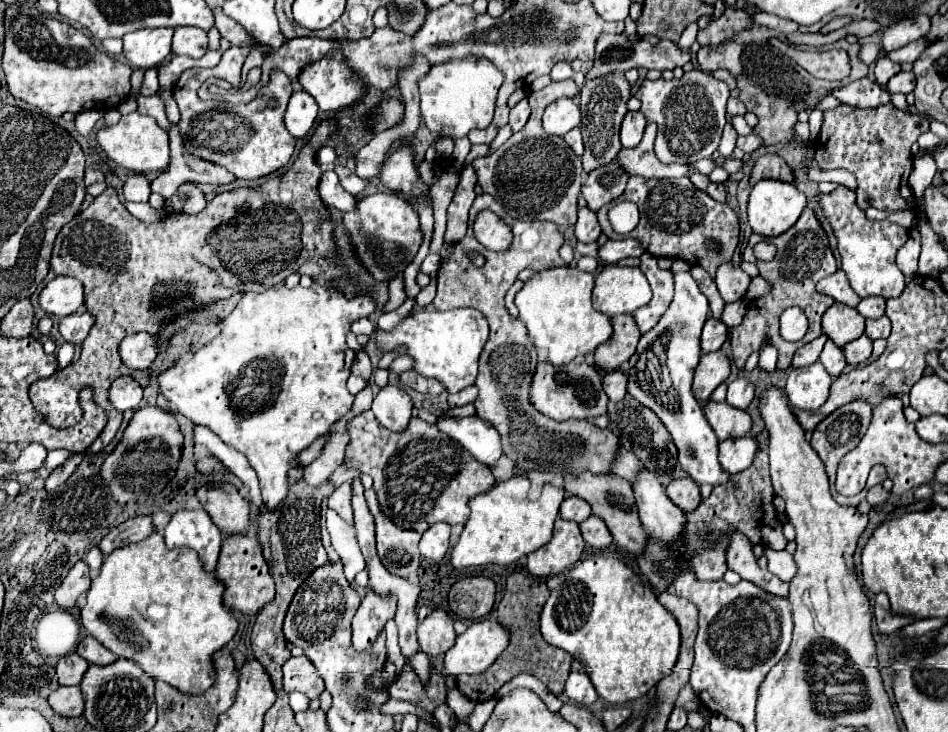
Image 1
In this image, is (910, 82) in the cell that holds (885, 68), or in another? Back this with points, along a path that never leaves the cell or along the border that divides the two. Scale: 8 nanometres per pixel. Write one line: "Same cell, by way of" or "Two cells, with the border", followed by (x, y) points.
Two cells, with the border (885, 87), (886, 84), (888, 84), (888, 82), (896, 74), (898, 74), (898, 72), (901, 71)

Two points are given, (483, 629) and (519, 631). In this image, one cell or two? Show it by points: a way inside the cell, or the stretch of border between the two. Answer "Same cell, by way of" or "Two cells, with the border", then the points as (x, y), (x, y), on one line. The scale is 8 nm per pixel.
Two cells, with the border (456, 677), (460, 677), (462, 674), (483, 674), (500, 657), (500, 654), (504, 653), (504, 650), (508, 647), (509, 634), (508, 631), (495, 619)

